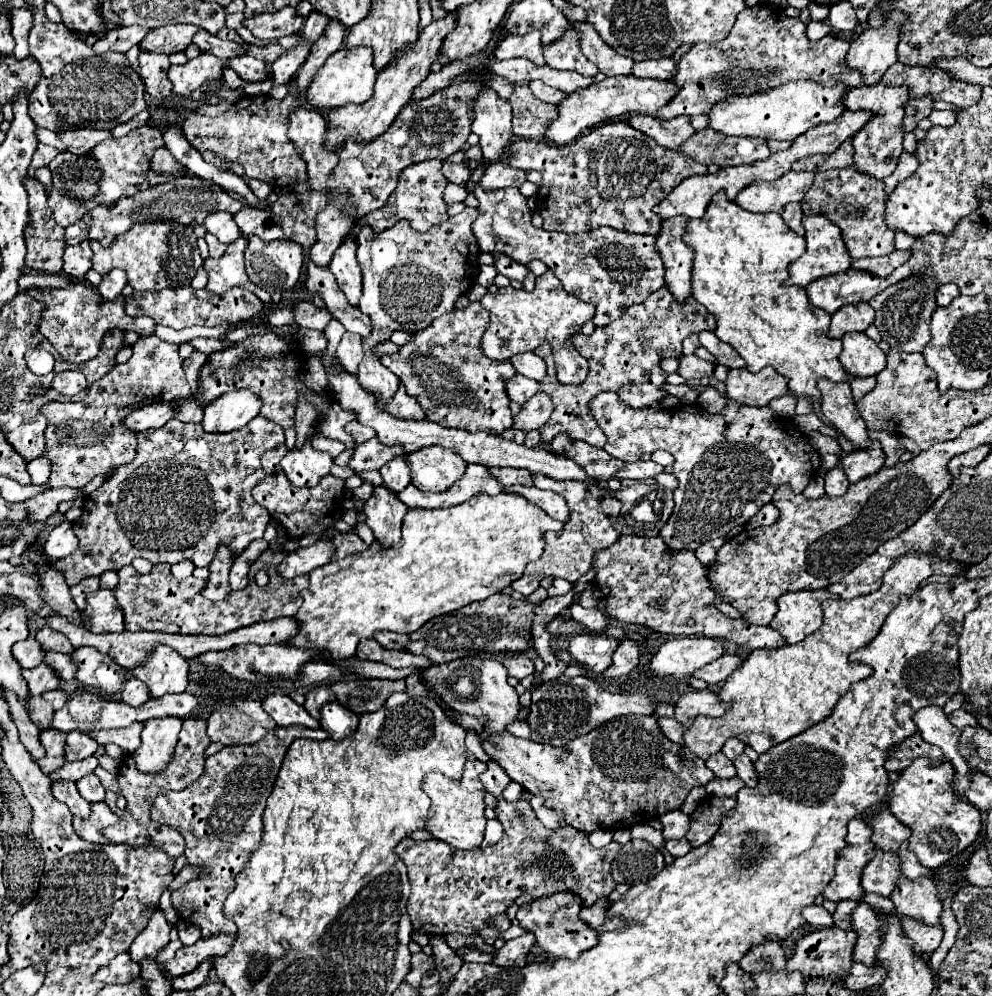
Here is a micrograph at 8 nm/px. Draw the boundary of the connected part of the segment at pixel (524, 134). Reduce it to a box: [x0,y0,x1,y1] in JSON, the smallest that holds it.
[509,86,559,140]

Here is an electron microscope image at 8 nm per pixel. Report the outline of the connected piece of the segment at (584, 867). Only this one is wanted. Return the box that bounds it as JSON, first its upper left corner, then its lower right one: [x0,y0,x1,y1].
[395,760,621,936]

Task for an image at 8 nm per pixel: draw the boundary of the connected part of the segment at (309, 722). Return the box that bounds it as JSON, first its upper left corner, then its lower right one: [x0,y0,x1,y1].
[263,690,319,728]

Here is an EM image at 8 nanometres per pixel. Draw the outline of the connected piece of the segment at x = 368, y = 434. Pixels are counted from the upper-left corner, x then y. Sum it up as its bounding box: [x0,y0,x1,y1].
[345,422,375,444]

